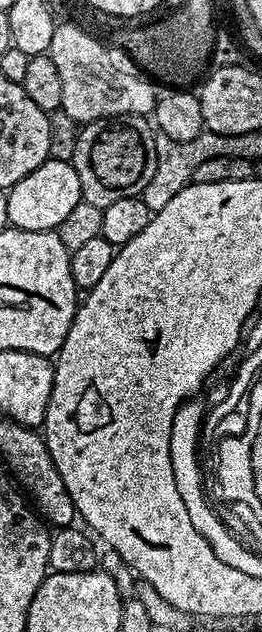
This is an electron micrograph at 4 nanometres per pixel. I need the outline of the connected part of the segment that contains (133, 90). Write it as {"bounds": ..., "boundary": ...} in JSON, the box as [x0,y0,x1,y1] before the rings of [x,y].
{"bounds":[47,21,159,124],"boundary":[[[62,21],[55,28],[55,36],[51,36],[47,53],[59,71],[63,88],[61,110],[77,124],[128,114],[149,116],[157,106],[159,90],[153,79],[125,51],[93,37],[80,25]]]}

